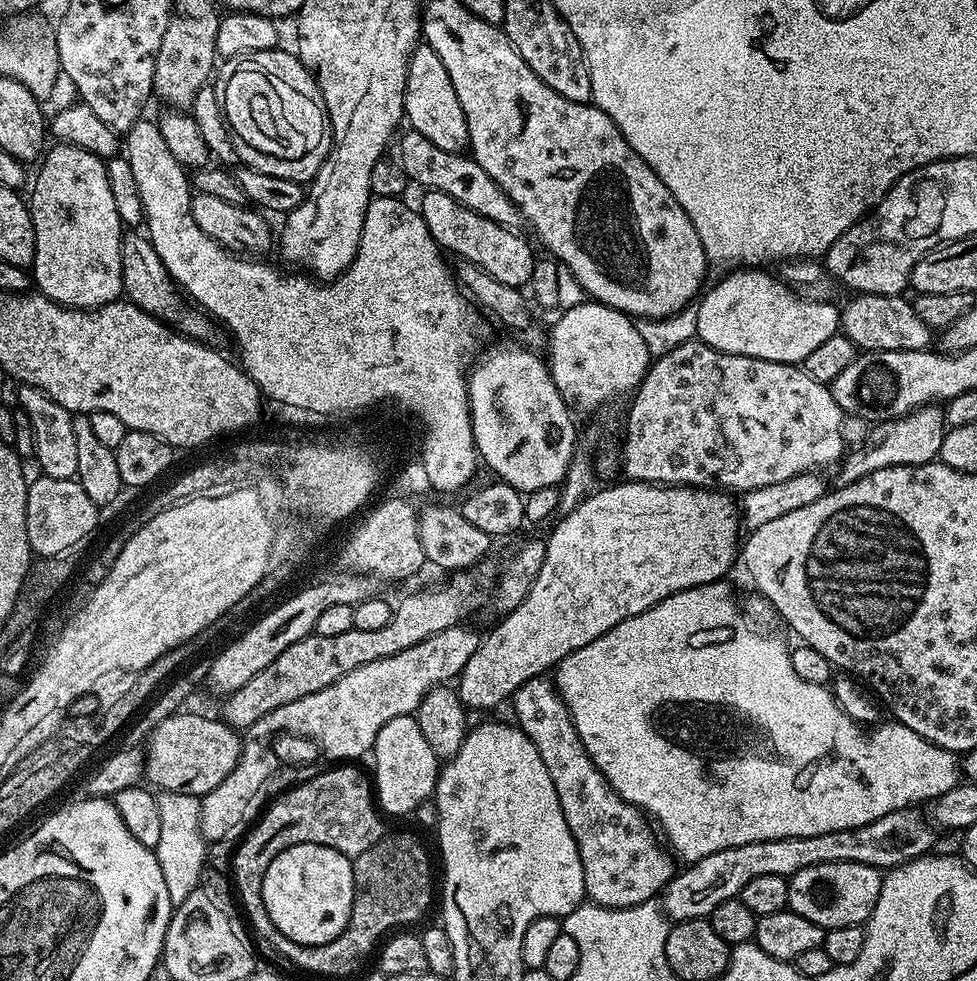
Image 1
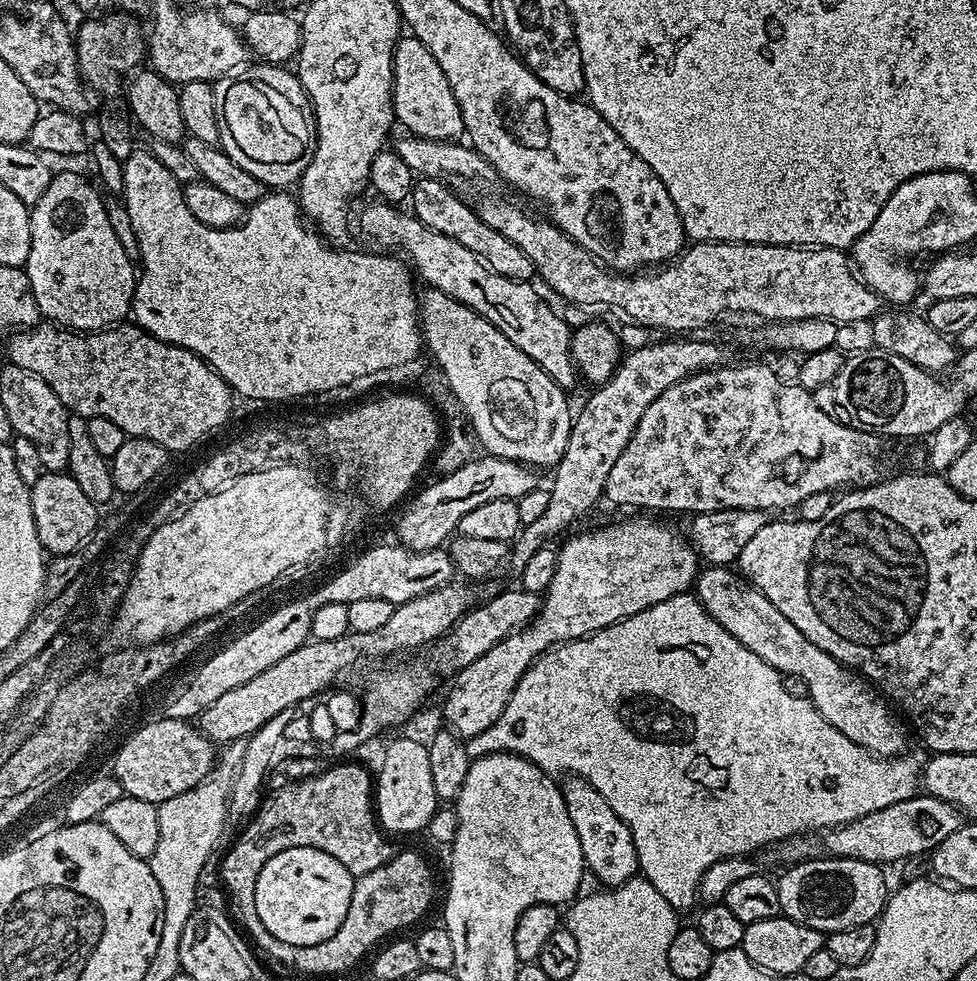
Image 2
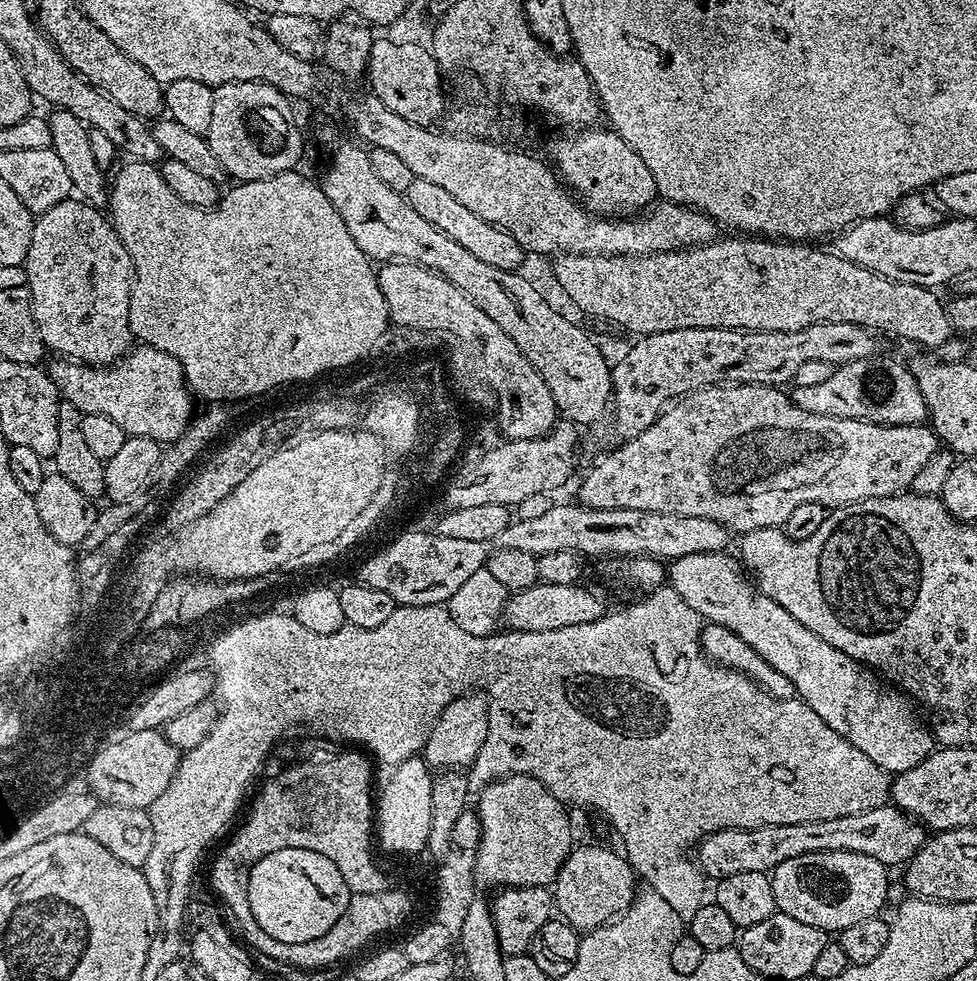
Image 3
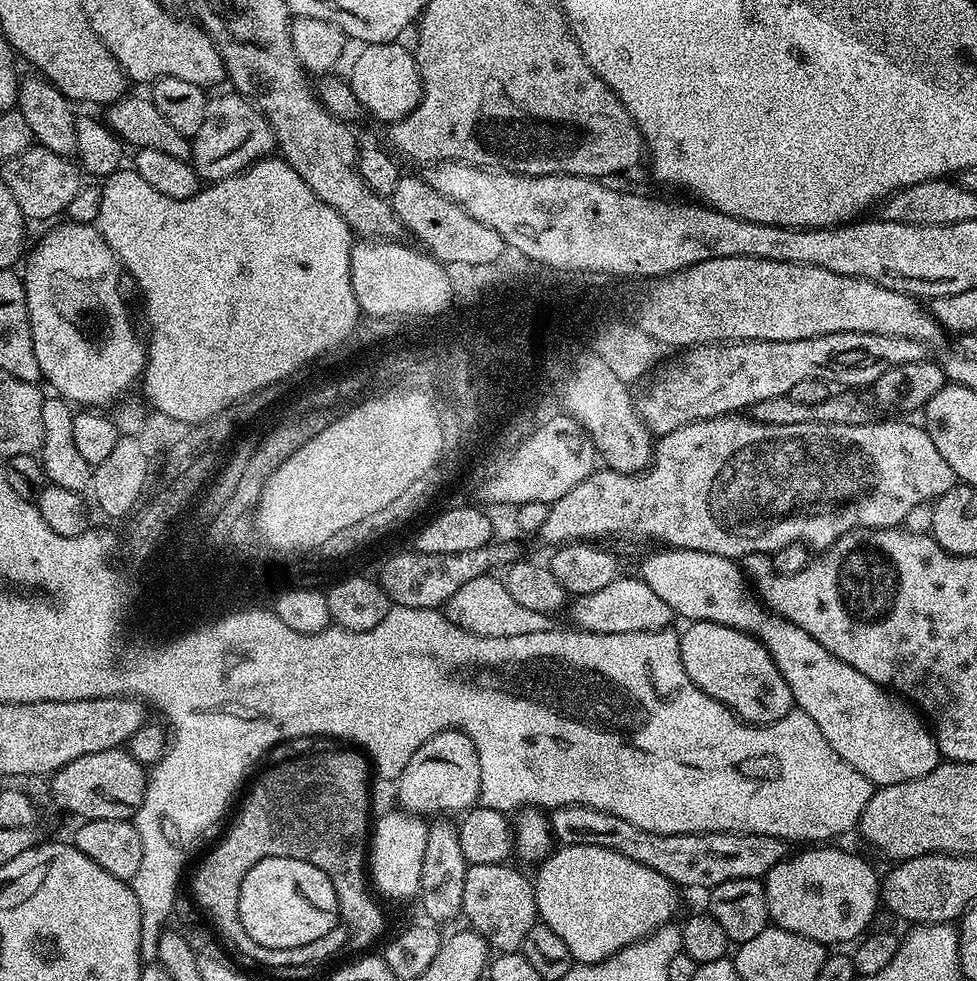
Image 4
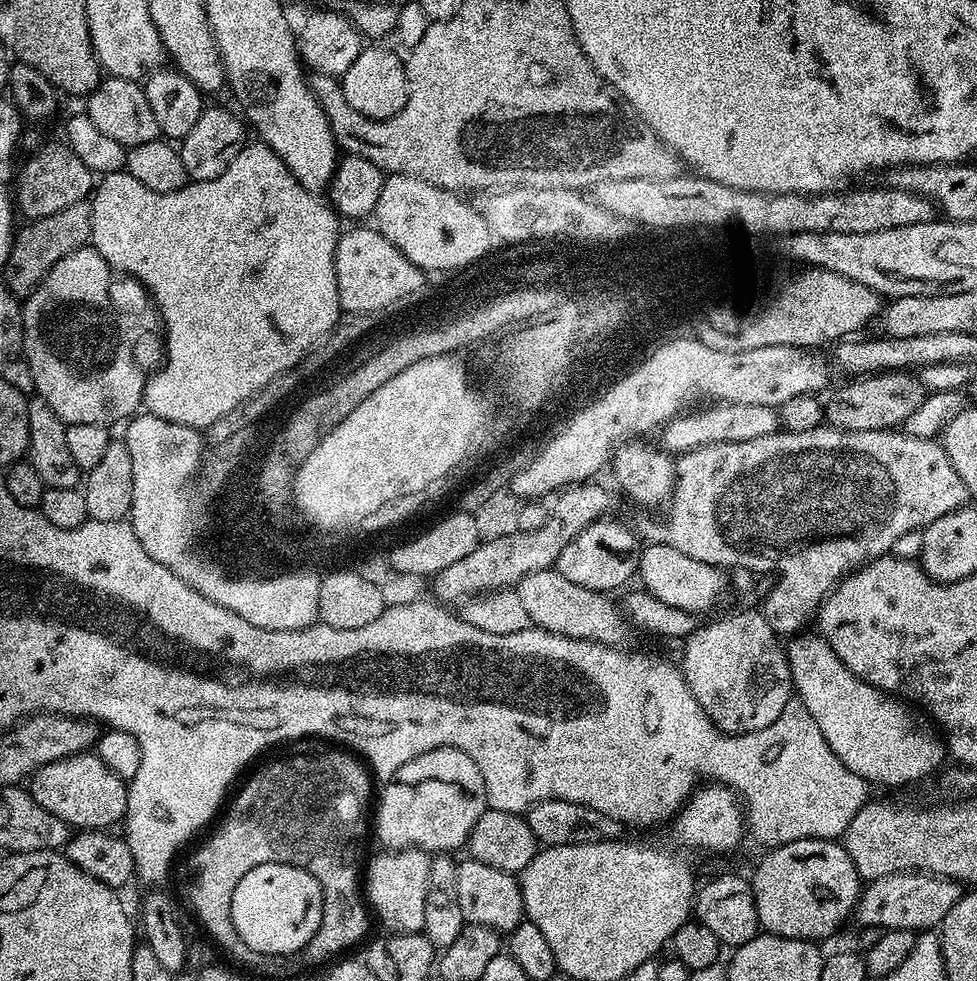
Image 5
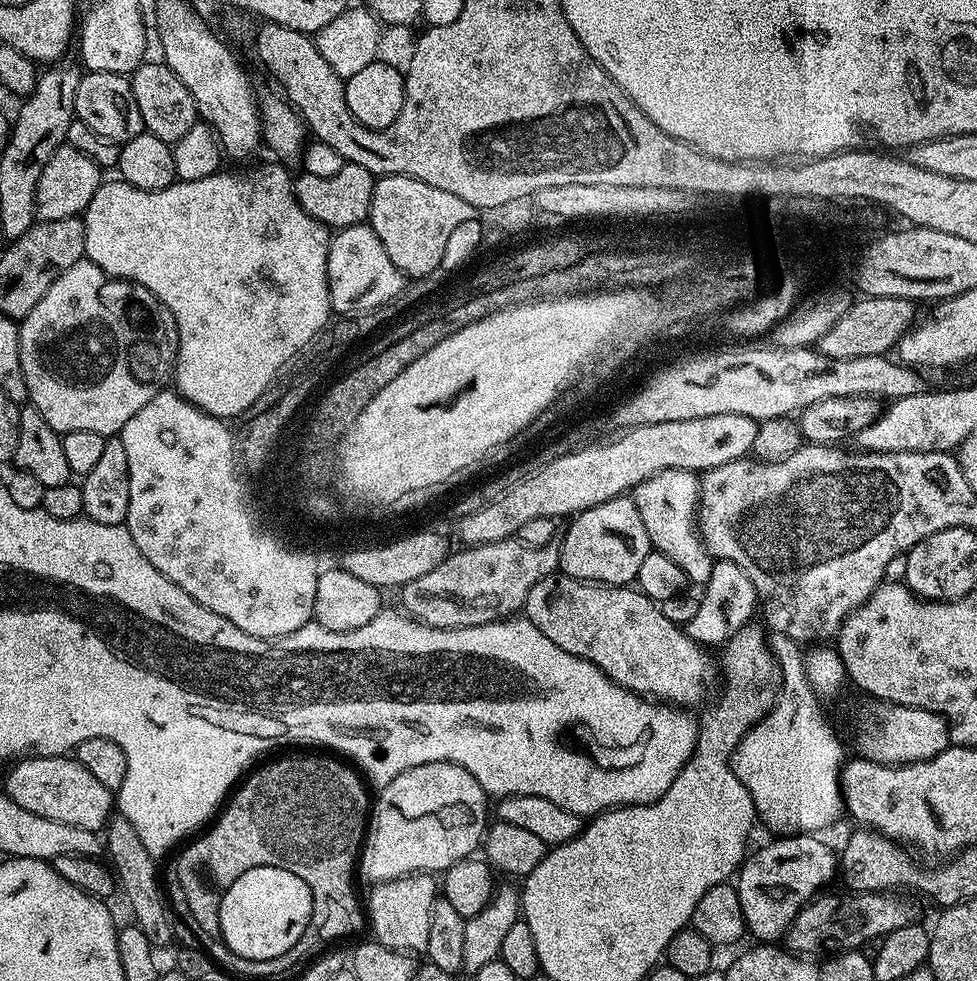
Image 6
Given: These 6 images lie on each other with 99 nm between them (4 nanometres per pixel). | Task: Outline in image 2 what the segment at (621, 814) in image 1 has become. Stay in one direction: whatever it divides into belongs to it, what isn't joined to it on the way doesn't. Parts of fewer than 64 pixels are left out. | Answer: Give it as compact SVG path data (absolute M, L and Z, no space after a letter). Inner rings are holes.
M569 775L565 780L568 781L563 781L562 784L564 801L566 810L570 810L570 822L574 822L574 830L578 830L578 842L582 842L584 867L604 883L601 885L609 889L617 888L619 884L624 884L637 875L634 838L622 818L618 818L618 814L610 810L606 798L602 798L602 794L598 794L598 790L590 786L590 782L573 775Z

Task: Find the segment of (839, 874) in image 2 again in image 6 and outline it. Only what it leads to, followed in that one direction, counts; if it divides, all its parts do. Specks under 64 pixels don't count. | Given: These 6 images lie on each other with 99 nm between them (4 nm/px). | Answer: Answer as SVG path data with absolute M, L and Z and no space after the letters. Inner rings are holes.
M784 834L773 844L760 848L745 859L738 869L734 887L738 902L742 902L744 927L760 942L776 942L787 932L792 920L804 905L838 876L838 856L816 834Z

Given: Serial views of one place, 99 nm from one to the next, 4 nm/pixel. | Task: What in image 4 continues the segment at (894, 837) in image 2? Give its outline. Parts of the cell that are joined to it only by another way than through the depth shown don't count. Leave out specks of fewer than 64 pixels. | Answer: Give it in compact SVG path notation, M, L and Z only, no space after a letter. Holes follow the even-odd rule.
M567 804L551 809L550 823L552 835L561 845L585 844L614 850L614 854L622 854L622 858L642 862L642 866L658 870L658 874L681 889L710 890L722 882L738 878L760 880L790 852L785 841L773 836L755 836L745 832L691 832L669 836L654 834L626 822L626 818L618 818L618 814L594 810L585 804Z

